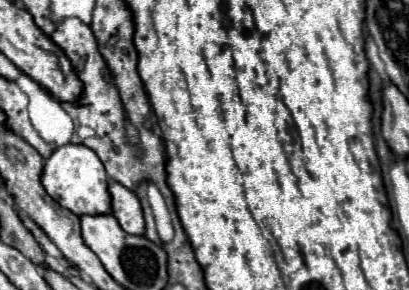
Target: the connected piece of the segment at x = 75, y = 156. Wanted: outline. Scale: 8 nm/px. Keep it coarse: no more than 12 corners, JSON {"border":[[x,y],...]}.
{"border":[[84,144],[46,162],[46,192],[76,216],[112,214],[104,164]]}

